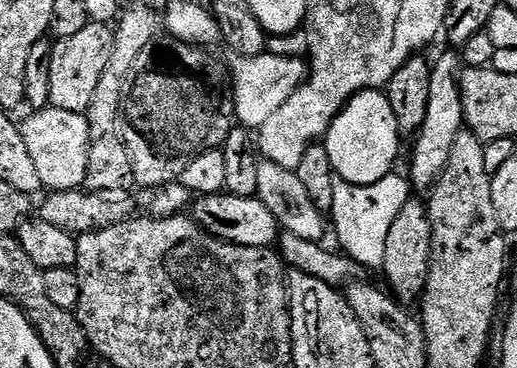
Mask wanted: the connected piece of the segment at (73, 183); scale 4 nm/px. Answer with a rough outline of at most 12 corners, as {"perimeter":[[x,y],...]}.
{"perimeter":[[51,105],[20,132],[49,192],[88,181],[87,114]]}

